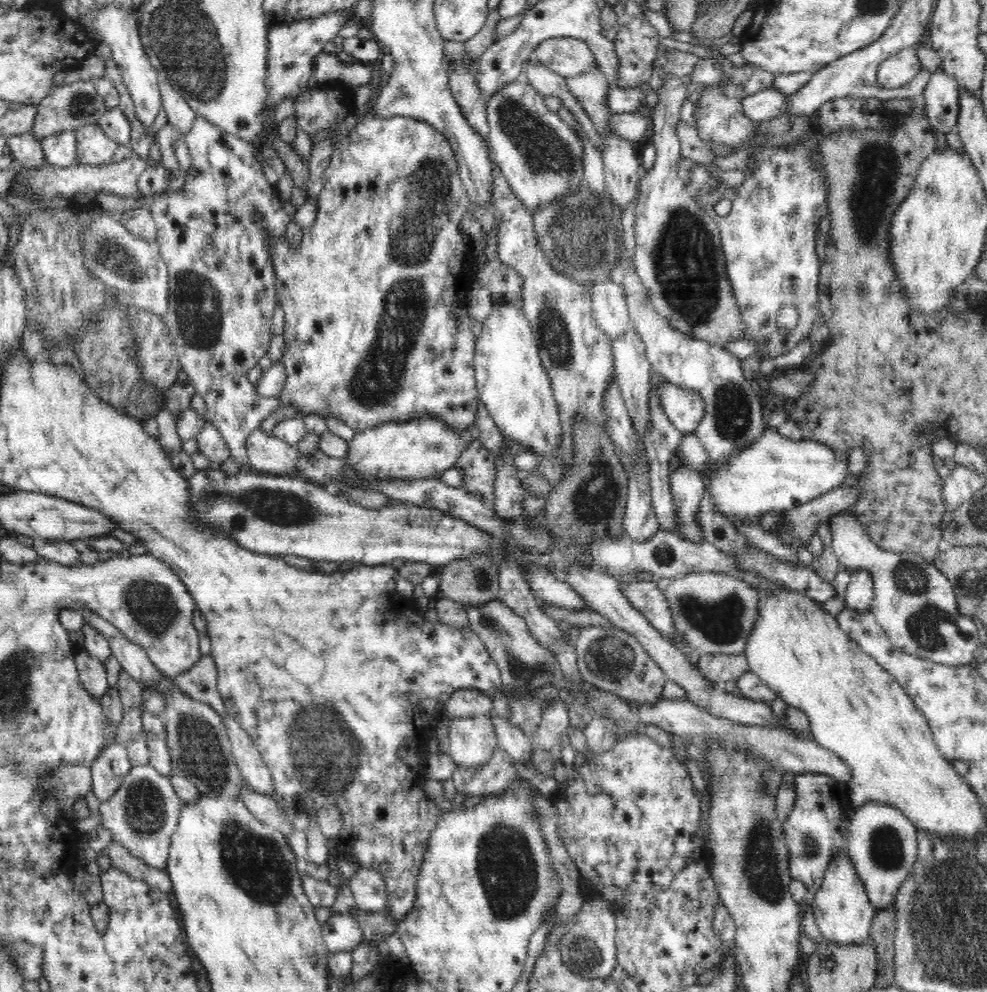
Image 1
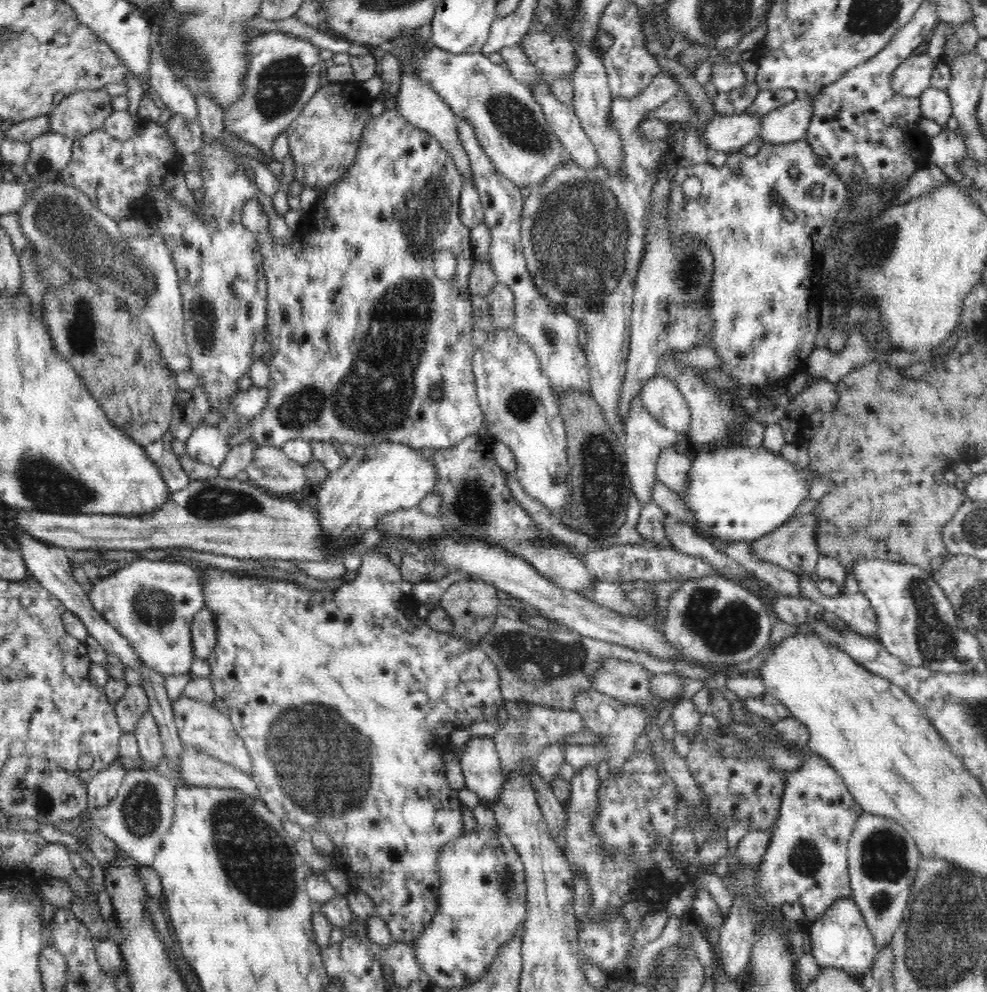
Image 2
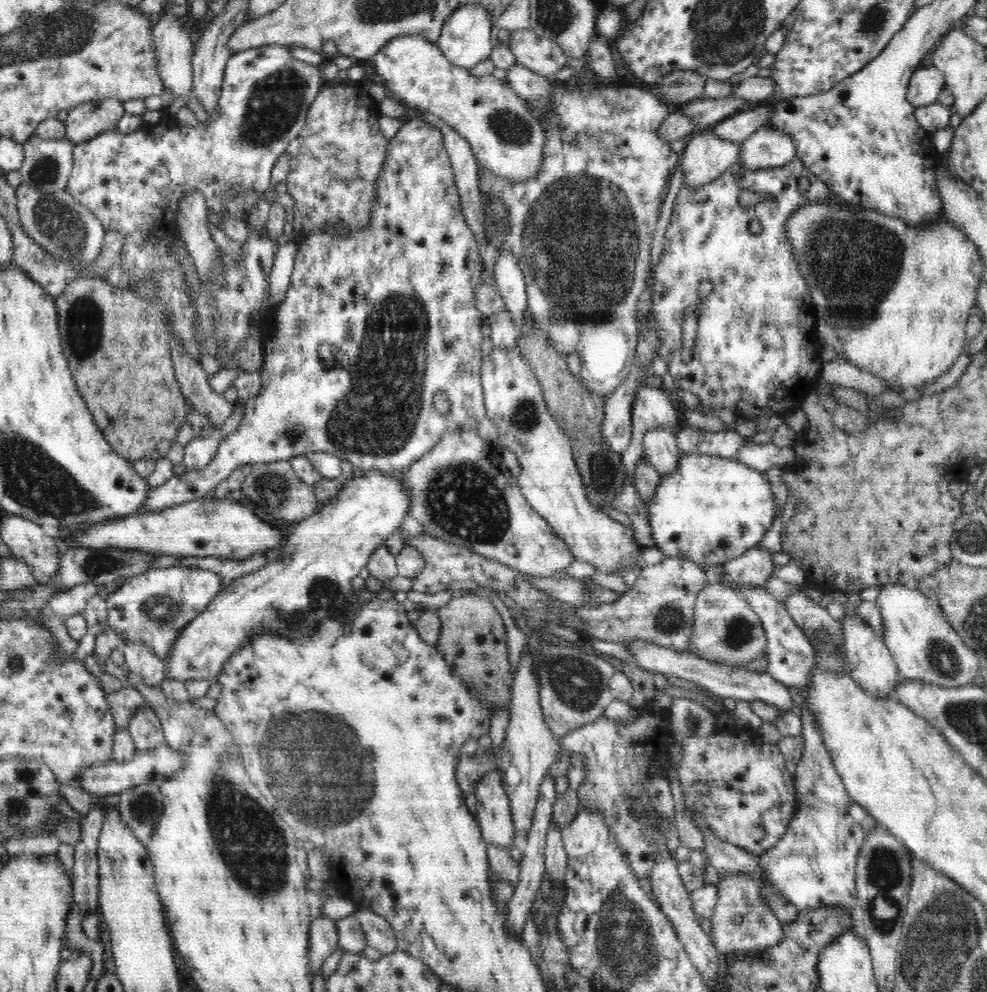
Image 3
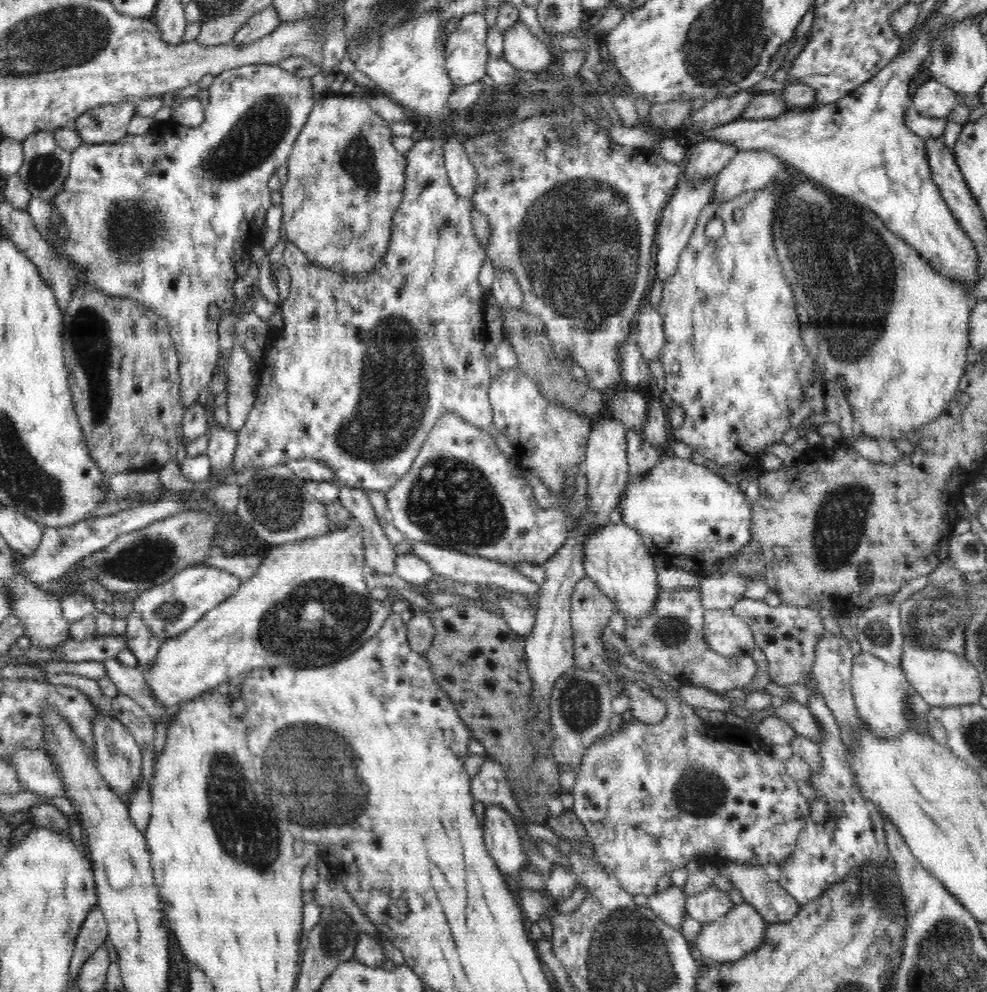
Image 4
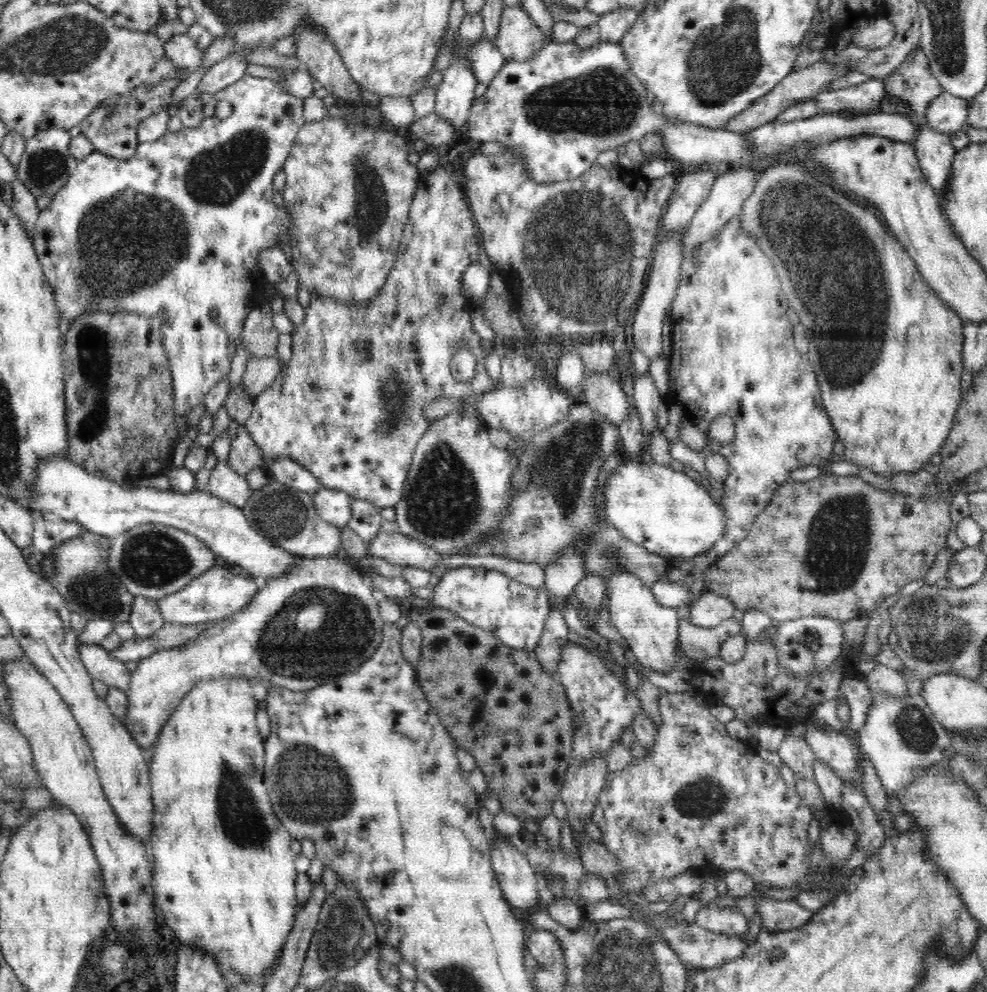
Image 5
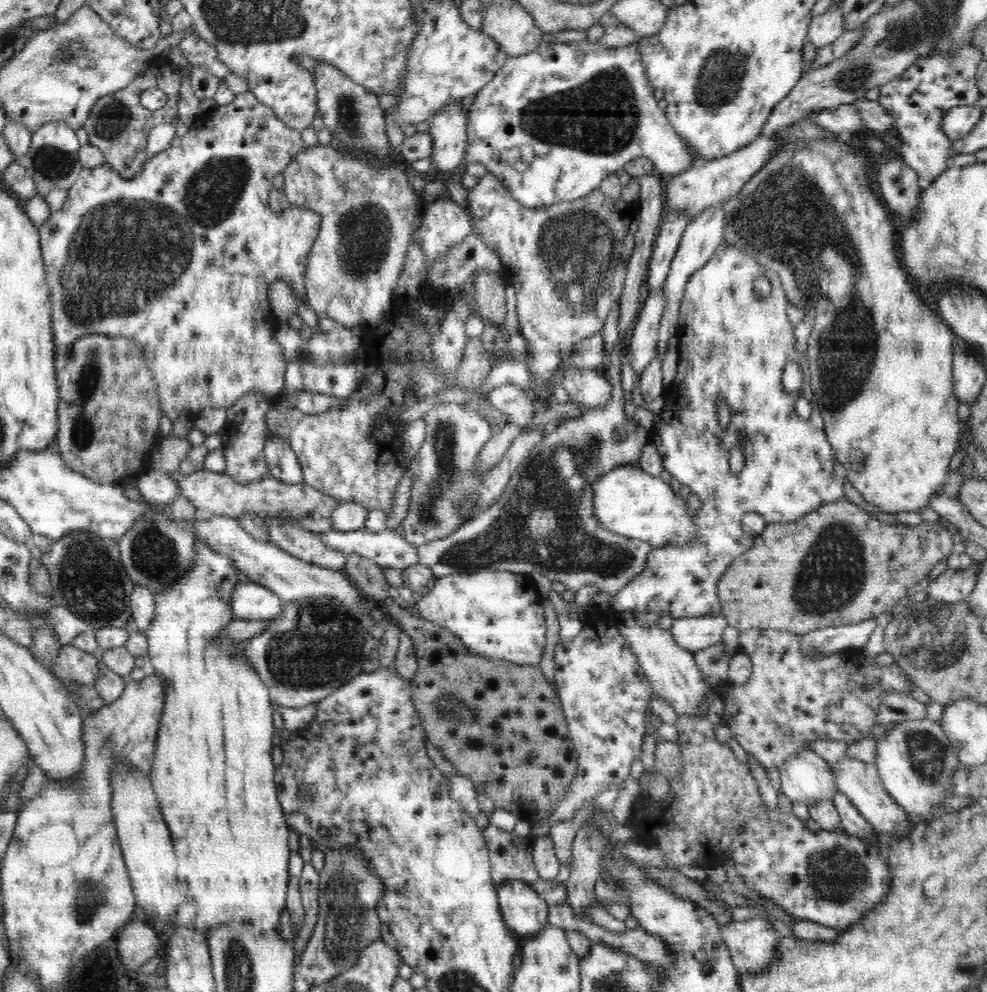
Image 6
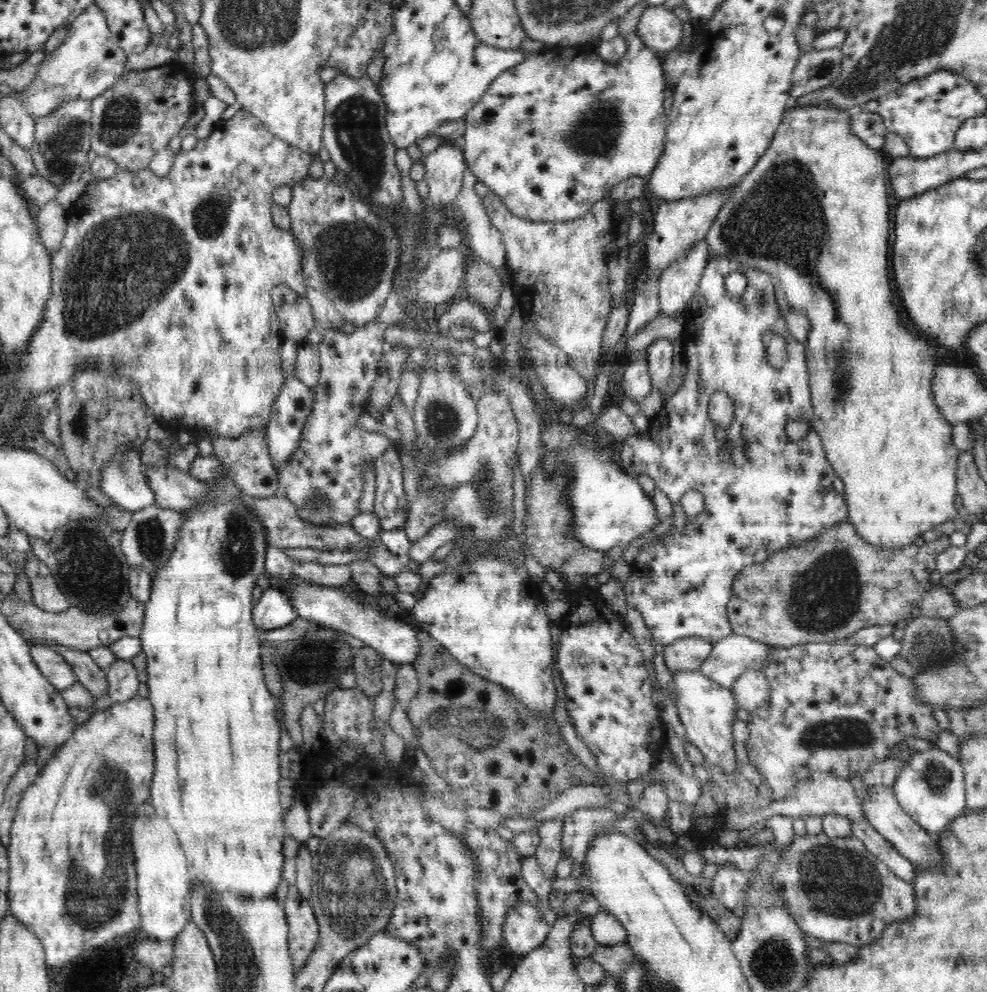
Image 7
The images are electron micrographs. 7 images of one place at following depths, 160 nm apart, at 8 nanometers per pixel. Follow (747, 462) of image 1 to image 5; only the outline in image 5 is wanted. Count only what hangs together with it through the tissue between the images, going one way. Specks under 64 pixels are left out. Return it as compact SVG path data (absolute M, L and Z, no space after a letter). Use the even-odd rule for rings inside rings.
M625 460L608 476L605 483L606 522L622 531L628 540L639 544L648 552L665 557L698 556L699 553L710 550L716 544L716 540L722 538L726 528L726 515L722 503L714 499L714 492L715 486L708 487L698 478L692 479L687 469L679 471L654 462L647 464Z

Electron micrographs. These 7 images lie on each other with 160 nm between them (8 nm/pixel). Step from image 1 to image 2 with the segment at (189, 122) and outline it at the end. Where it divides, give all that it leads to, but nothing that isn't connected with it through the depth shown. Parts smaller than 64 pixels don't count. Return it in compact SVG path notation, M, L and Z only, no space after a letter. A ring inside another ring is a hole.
M155 44L150 46L150 88L160 96L172 115L181 115L188 122L197 119L197 102L193 94L181 80L172 74L171 64L168 64L160 49Z

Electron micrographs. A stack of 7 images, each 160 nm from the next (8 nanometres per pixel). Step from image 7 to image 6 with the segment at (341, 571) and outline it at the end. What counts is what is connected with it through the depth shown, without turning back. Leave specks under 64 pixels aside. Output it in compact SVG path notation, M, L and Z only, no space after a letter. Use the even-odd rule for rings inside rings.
M270 515L262 519L268 526L269 541L284 552L302 559L305 563L343 571L346 556L332 547L326 547L320 541L320 534L306 531L298 519Z

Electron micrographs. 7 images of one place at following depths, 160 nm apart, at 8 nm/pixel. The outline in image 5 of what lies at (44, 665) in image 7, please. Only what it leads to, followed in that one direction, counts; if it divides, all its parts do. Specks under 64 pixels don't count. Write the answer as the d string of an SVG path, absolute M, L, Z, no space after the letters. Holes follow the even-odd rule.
M80 644L78 652L93 680L100 680L109 687L128 692L131 673L124 662L117 660L101 645Z

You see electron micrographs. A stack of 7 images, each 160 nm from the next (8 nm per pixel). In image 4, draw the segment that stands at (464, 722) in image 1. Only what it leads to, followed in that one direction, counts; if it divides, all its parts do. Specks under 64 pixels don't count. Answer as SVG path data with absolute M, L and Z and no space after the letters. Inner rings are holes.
M485 805L483 837L488 854L502 875L515 879L520 869L527 868L518 829L506 809Z

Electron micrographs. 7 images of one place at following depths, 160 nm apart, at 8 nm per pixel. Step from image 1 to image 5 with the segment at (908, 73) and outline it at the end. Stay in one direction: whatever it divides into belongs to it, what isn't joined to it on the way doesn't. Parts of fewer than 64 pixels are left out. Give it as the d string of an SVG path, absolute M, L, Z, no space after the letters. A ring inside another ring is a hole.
M944 91L928 105L925 112L928 127L947 135L964 129L963 124L967 121L968 107L966 99L952 96Z

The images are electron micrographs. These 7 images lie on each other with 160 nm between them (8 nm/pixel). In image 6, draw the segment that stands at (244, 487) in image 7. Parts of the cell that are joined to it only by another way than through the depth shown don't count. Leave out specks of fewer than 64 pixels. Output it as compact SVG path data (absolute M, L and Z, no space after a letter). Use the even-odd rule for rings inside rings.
M248 392L242 400L227 408L227 422L218 433L221 435L221 449L226 457L225 473L238 484L252 484L272 477L264 456L267 433L265 420L269 405L262 392Z

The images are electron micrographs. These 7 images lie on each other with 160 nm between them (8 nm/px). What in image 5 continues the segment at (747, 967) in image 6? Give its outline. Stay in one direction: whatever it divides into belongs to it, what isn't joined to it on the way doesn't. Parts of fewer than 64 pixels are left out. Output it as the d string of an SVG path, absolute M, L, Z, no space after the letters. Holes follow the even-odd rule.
M713 904L701 906L695 914L695 923L701 928L724 935L742 935L746 937L746 943L749 939L748 922L738 908L730 909Z

